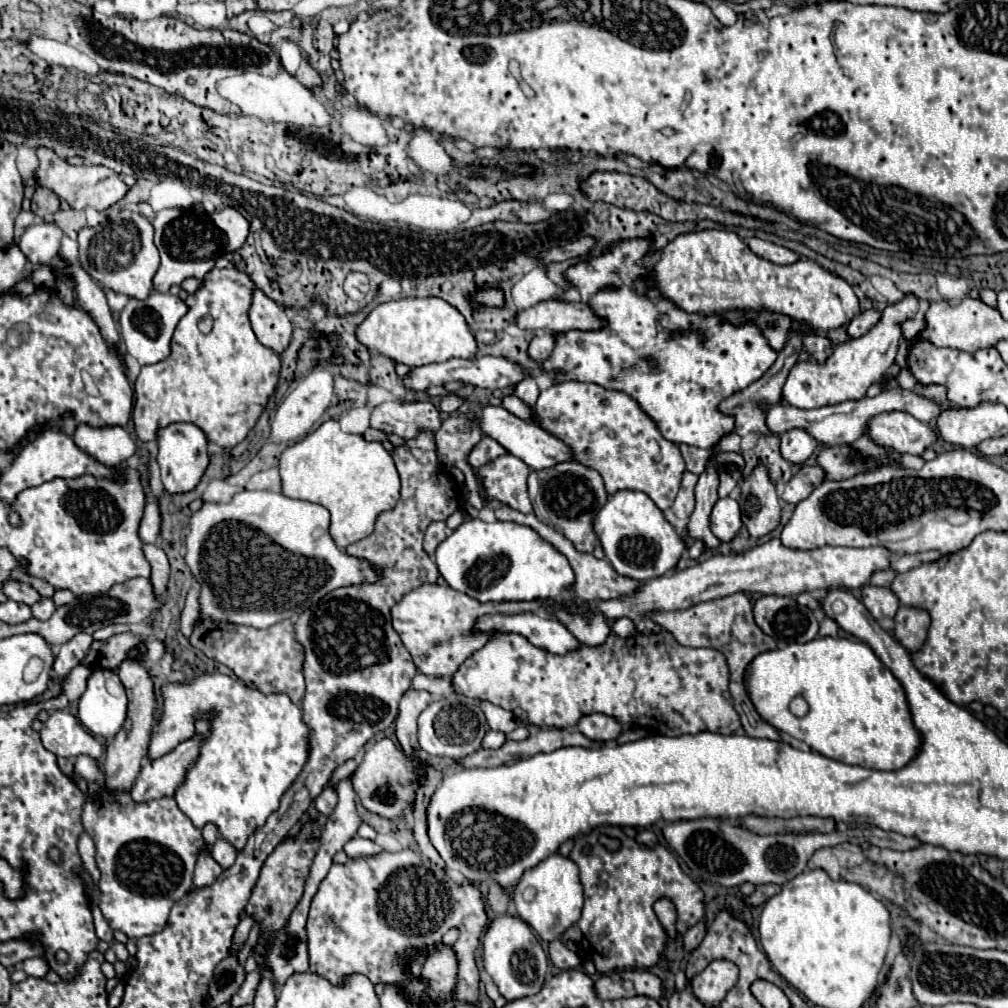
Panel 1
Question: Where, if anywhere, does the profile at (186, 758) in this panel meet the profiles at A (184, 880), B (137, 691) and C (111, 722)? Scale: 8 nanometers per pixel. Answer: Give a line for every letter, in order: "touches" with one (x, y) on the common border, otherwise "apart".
A: touches (148, 800)
B: touches (138, 774)
C: apart

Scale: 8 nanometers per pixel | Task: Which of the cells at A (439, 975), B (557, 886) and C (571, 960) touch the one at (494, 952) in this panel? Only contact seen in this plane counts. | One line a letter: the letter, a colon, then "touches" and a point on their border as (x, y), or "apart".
A: apart
B: touches (526, 923)
C: touches (548, 959)

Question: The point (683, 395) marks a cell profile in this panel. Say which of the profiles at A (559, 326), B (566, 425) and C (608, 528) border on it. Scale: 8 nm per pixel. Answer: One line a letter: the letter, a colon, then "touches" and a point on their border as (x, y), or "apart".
A: touches (595, 314)
B: touches (627, 394)
C: apart

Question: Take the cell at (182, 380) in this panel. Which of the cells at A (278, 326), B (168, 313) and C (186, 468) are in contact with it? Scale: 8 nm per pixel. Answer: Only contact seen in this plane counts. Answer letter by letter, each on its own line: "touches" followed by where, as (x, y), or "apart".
A: touches (253, 329)
B: touches (171, 337)
C: touches (187, 422)

